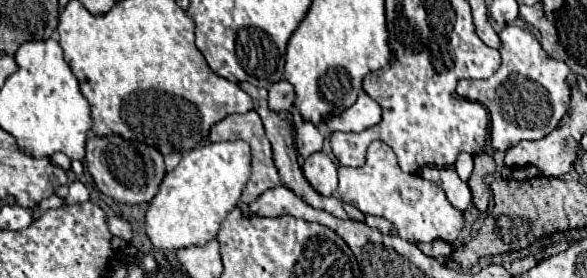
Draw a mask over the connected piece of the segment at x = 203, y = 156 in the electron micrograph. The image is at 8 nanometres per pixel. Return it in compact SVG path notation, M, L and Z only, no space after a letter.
M225 141L225 143L209 143L203 147L195 147L183 153L179 165L163 177L157 195L149 201L145 213L145 231L155 249L161 251L177 251L181 247L201 247L217 237L225 215L237 205L241 191L249 179L249 145L245 141Z

